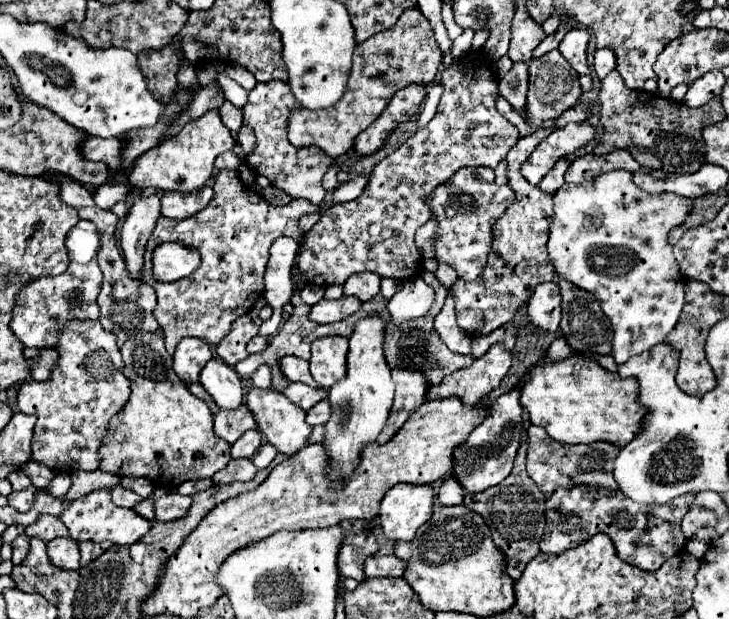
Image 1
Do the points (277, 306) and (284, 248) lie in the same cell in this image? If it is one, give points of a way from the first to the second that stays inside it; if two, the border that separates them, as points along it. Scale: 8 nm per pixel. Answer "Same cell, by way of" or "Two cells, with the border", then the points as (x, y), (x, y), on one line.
Same cell, by way of (288, 257)

